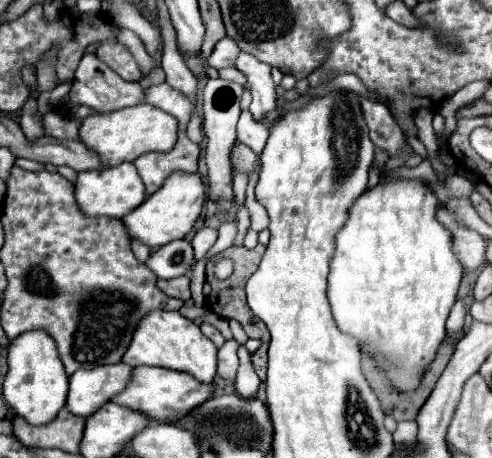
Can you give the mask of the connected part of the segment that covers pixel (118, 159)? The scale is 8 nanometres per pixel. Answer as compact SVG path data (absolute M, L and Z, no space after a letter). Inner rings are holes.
M142 103L134 107L124 107L110 113L96 113L82 121L80 127L80 141L84 141L90 149L96 149L96 153L104 155L108 167L116 167L126 161L136 161L136 157L144 153L166 153L176 145L178 135L178 121L170 113L164 113L162 109Z

